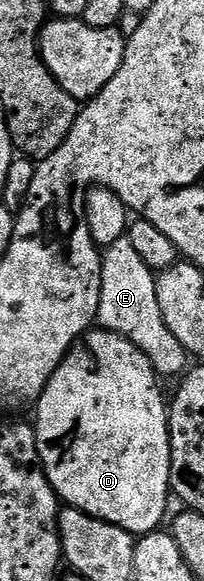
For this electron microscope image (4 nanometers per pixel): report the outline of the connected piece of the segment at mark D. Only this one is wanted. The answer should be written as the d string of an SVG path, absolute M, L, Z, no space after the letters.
M93 327L84 337L77 338L35 402L41 466L66 506L82 509L87 515L123 527L134 535L162 528L165 508L171 502L171 443L167 397L161 394L160 383L149 356L122 333Z

